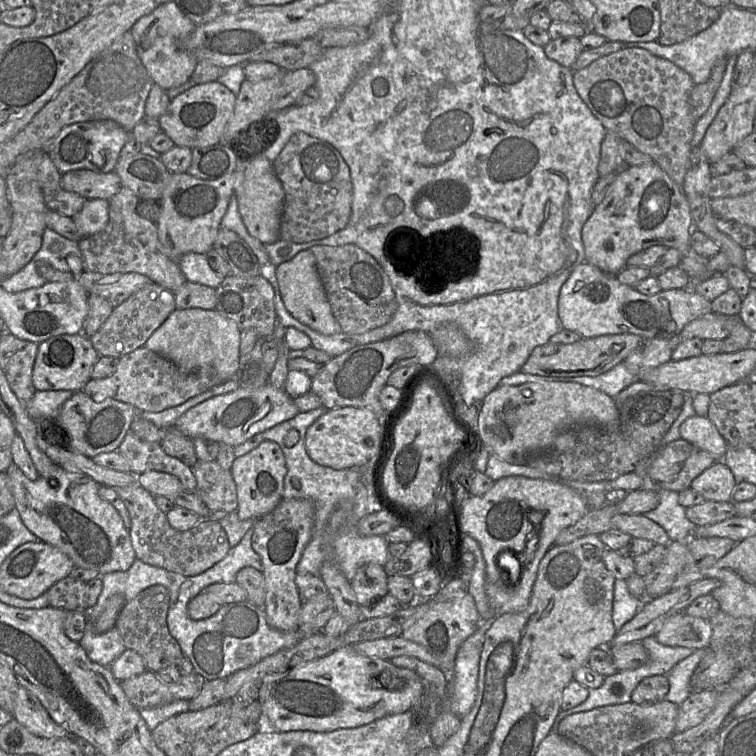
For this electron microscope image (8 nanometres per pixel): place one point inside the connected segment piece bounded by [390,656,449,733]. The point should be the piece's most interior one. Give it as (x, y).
(434, 699)

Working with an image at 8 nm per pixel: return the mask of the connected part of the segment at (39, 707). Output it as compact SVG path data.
M20 684L12 717L29 732L42 738L73 737L51 718L39 699Z

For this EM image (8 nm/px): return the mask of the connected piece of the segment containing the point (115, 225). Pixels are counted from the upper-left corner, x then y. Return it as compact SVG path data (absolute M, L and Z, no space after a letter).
M123 186L109 199L109 221L106 227L101 232L78 241L83 271L101 274L138 273L153 283L177 292L187 280L178 262L166 254L159 241L157 225L137 214L139 201L132 190Z

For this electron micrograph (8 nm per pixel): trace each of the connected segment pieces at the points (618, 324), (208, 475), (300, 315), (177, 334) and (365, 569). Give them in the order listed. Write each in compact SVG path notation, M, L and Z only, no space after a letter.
M583 262L575 267L561 287L558 316L563 329L576 332L582 338L624 333L643 339L671 338L678 336L692 320L713 312L711 303L691 289L661 290L645 295L621 283L615 275Z
M197 460L192 470L196 479L197 494L213 518L219 521L228 513L236 511L237 490L230 470L223 469L216 460Z
M310 249L302 250L292 259L278 265L276 278L283 303L295 319L324 335L342 332L340 324L333 315L326 291L318 275L315 256Z
M175 309L150 336L145 347L167 358L186 373L210 366L223 383L232 379L239 367L240 333L241 330L233 320L215 309Z
M369 562L360 566L351 585L360 605L366 605L377 596L385 596L388 591L389 575L384 566Z

